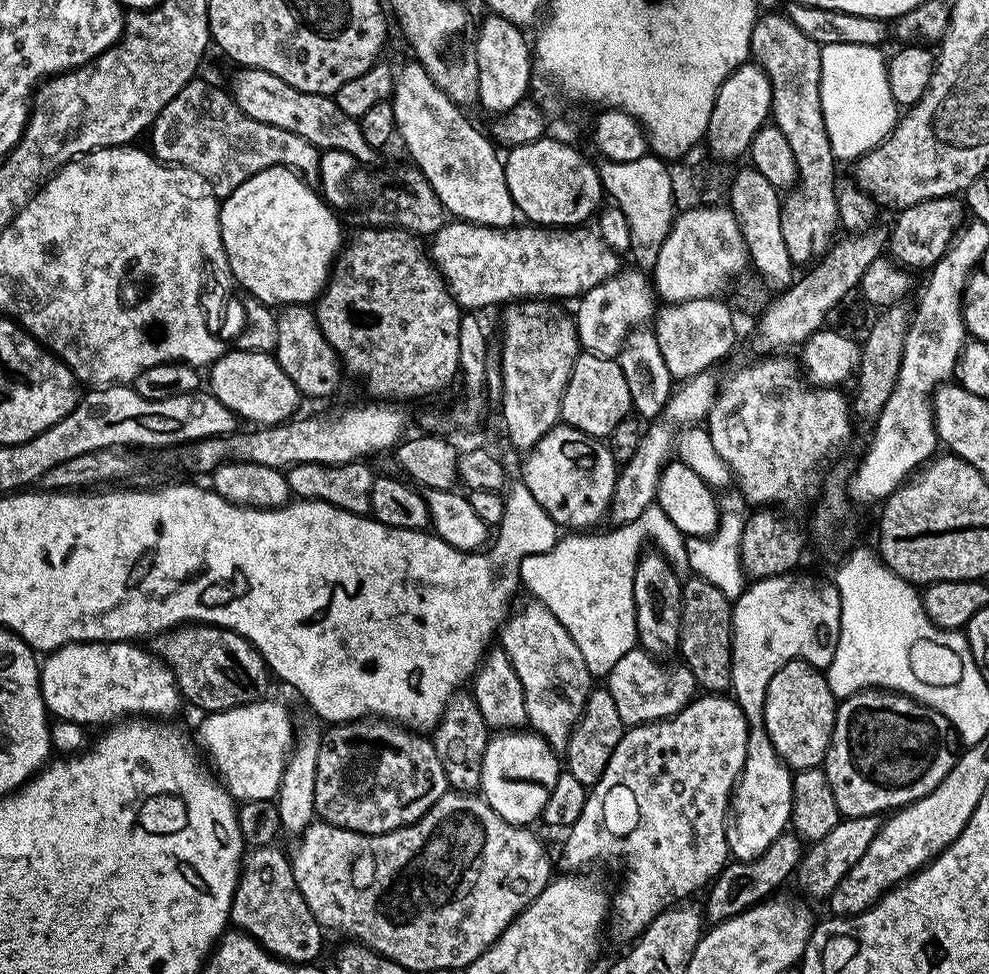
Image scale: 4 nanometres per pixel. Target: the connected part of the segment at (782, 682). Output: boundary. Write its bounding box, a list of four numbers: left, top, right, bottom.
[763,660,838,772]

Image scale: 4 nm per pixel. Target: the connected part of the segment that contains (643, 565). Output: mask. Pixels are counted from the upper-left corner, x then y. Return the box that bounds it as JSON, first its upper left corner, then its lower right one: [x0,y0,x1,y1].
[634,550,682,658]

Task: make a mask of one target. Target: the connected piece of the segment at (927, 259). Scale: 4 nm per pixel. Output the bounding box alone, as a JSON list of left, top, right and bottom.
[886,197,966,270]

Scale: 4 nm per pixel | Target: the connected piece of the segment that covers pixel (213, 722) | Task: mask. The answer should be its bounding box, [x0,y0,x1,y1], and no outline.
[197,699,296,803]

